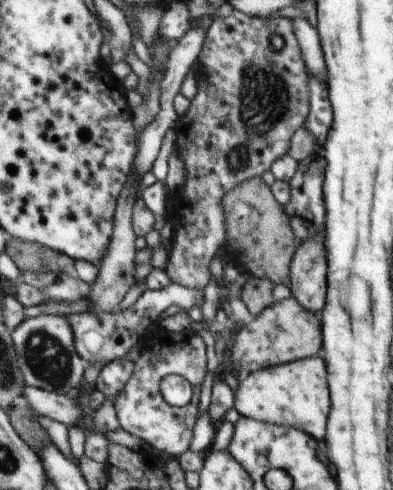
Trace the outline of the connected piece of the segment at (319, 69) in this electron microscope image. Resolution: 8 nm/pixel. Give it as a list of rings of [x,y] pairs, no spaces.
[[[292,18],[292,30],[298,40],[303,62],[307,71],[318,80],[326,81],[326,64],[316,28],[313,28],[306,19]]]

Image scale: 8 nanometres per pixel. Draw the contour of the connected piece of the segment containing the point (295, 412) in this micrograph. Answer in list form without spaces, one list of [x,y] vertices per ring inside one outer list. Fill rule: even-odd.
[[[318,356],[252,372],[238,384],[234,397],[233,408],[241,416],[266,424],[296,428],[314,436],[316,440],[324,438],[330,412],[330,396],[326,366],[324,360]]]

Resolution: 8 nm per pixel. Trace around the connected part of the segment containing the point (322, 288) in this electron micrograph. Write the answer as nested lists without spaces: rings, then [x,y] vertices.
[[[324,231],[301,240],[290,266],[292,298],[306,312],[319,314],[326,298],[326,248]]]

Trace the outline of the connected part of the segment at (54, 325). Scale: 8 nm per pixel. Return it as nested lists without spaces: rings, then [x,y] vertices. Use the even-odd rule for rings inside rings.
[[[39,315],[25,318],[17,328],[10,331],[14,352],[18,356],[17,368],[20,368],[25,384],[52,393],[72,392],[79,388],[84,379],[84,369],[89,364],[82,360],[74,348],[72,328],[68,318],[61,315]]]

